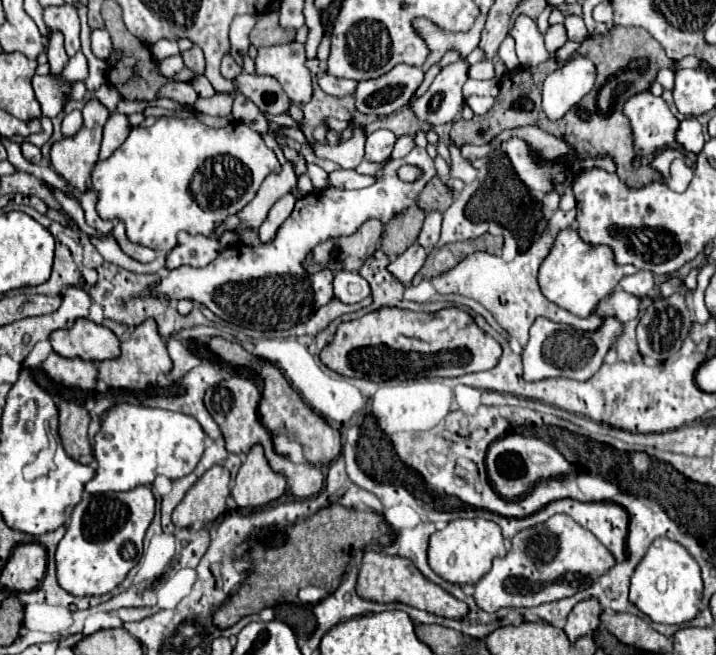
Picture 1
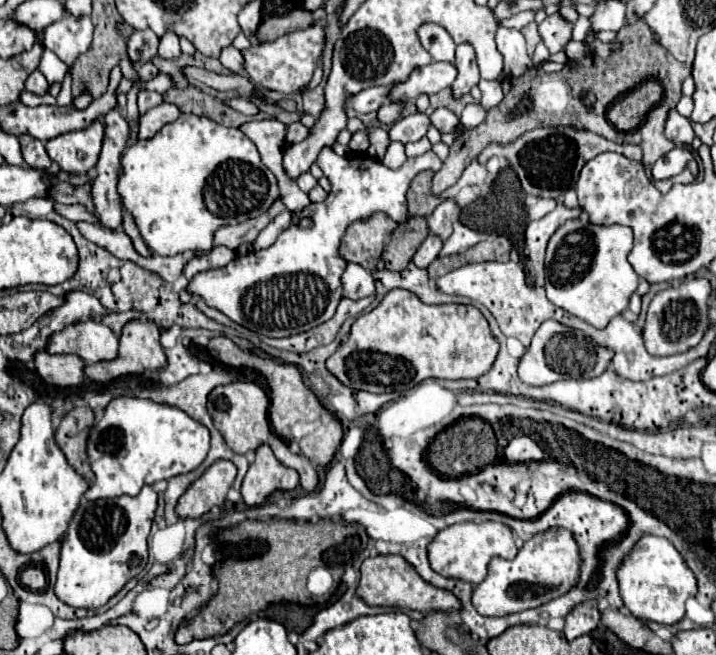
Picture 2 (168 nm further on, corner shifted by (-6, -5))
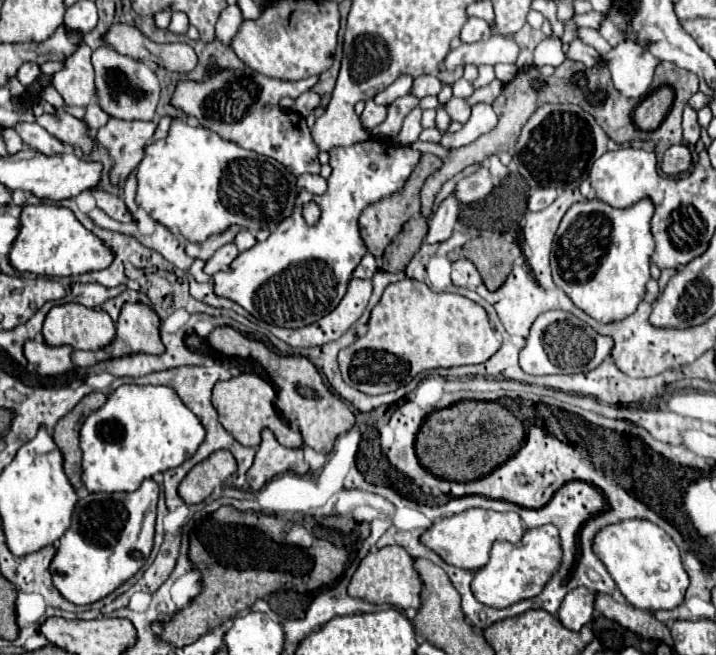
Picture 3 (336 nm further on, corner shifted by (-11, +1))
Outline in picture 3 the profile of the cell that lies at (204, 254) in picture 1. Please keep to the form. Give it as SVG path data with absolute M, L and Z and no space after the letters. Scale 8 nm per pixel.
M225 244L225 246L221 246L221 248L205 262L203 272L211 276L211 274L215 274L215 272L219 272L219 270L227 270L229 264L231 264L231 260L233 260L237 254L239 254L239 250L237 250L235 244Z

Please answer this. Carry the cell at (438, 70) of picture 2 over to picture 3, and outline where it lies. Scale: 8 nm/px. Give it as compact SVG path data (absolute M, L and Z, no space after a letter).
M493 34L485 42L461 44L459 48L451 50L441 64L441 70L455 70L457 66L465 66L465 64L473 64L473 66L497 64L497 62L515 64L517 56L519 56L519 46L515 40Z

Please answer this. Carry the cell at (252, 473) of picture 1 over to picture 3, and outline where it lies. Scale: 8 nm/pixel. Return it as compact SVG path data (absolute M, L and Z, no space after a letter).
M263 430L263 440L259 444L259 450L255 454L253 466L247 470L247 482L253 492L261 490L263 484L267 484L273 476L283 472L295 472L295 474L307 474L307 464L303 462L303 450L291 450L281 446L271 430Z

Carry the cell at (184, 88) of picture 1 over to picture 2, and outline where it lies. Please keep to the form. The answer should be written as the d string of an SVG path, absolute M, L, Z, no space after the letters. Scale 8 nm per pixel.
M142 90L142 92L138 94L138 112L140 112L140 116L142 116L146 110L150 110L150 108L154 108L154 106L158 106L158 104L162 104L162 96L160 96L158 92Z

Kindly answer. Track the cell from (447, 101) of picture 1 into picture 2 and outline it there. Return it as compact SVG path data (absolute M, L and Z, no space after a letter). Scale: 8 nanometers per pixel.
M468 42L456 46L456 68L458 68L458 76L452 84L452 92L454 96L462 96L470 92L470 88L476 86L480 80L474 48Z

